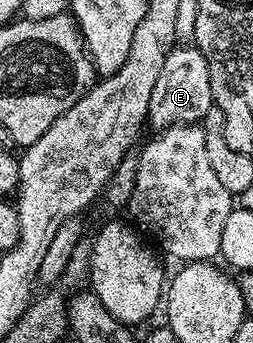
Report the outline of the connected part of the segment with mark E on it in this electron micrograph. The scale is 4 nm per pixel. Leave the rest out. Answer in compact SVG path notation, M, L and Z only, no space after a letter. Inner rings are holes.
M195 45L173 47L166 57L166 62L162 64L162 73L158 73L154 93L150 93L147 122L153 123L156 129L173 127L179 123L199 124L213 106L210 69L200 48Z

